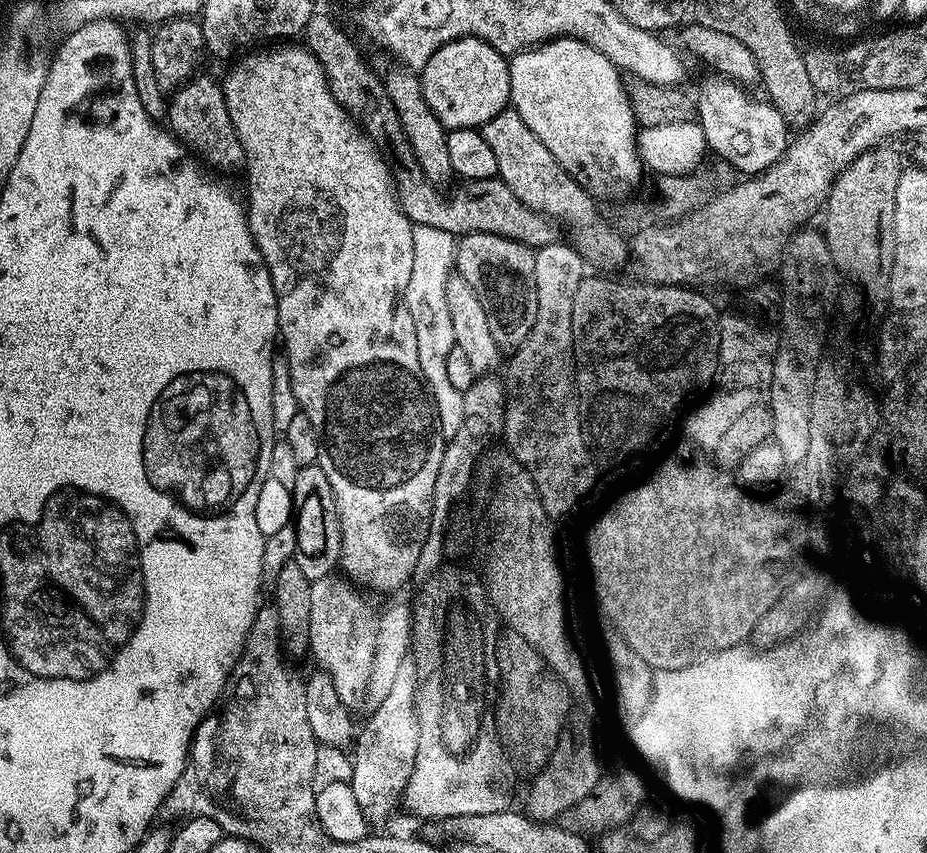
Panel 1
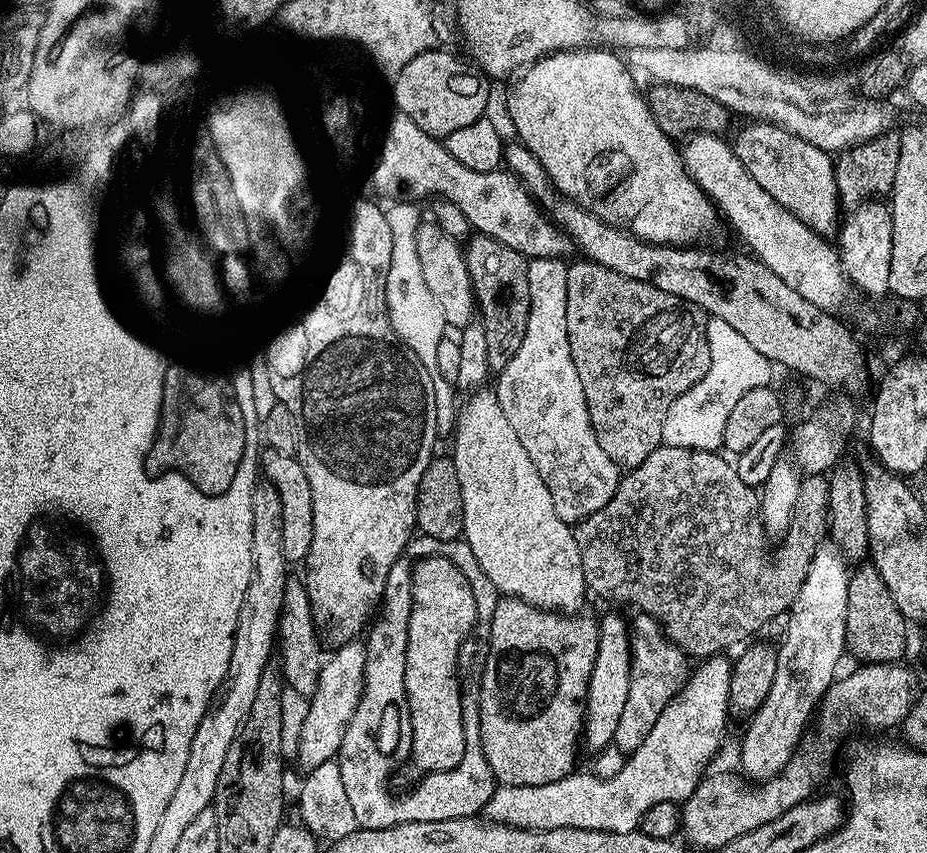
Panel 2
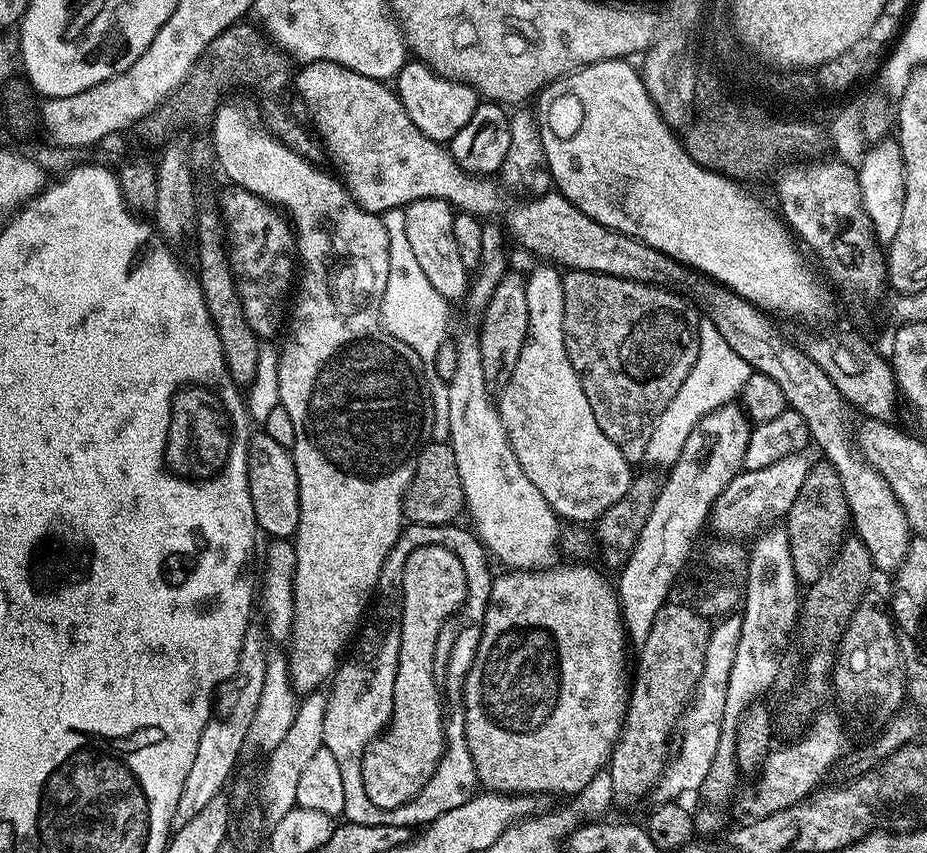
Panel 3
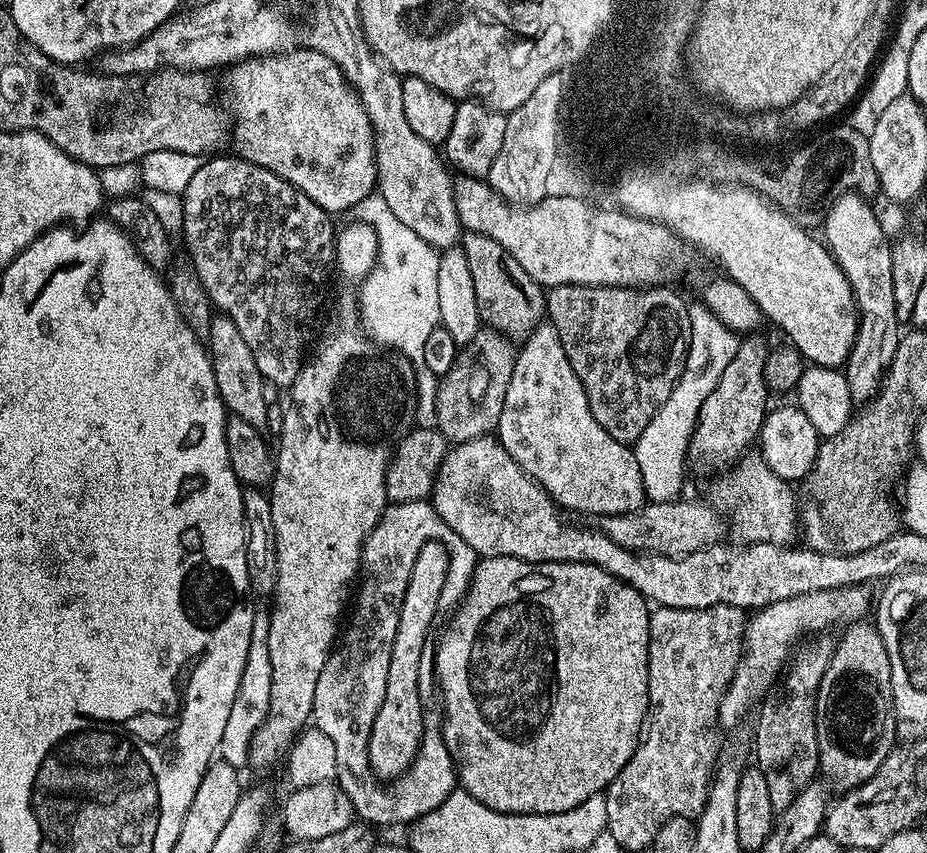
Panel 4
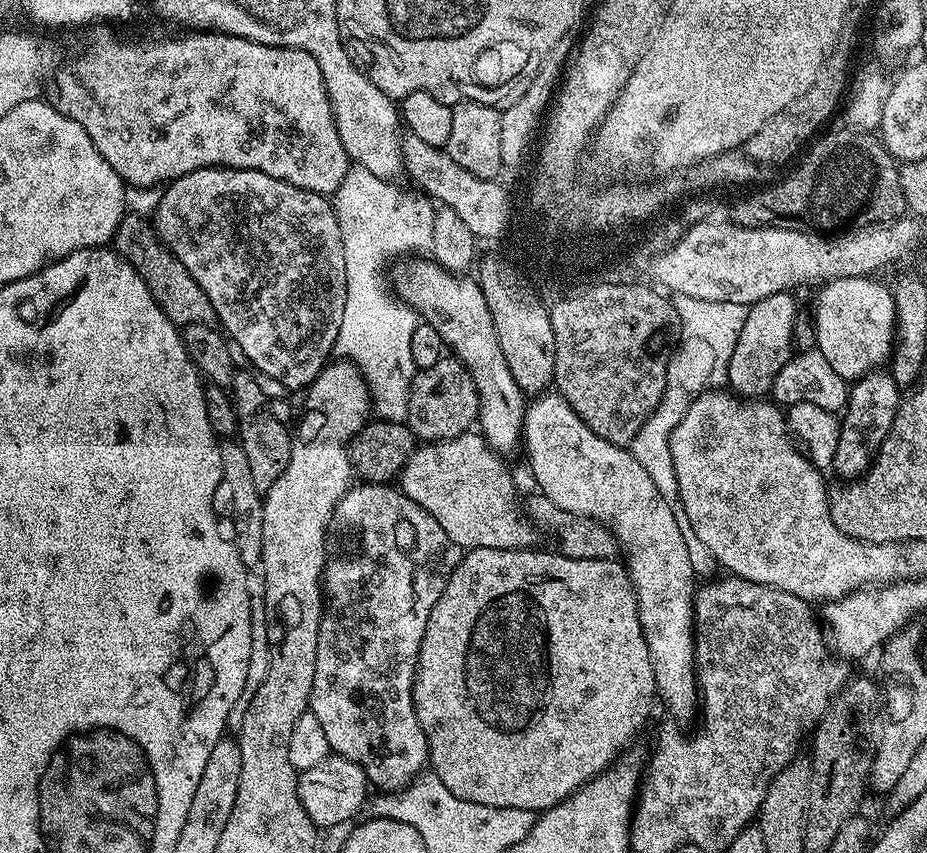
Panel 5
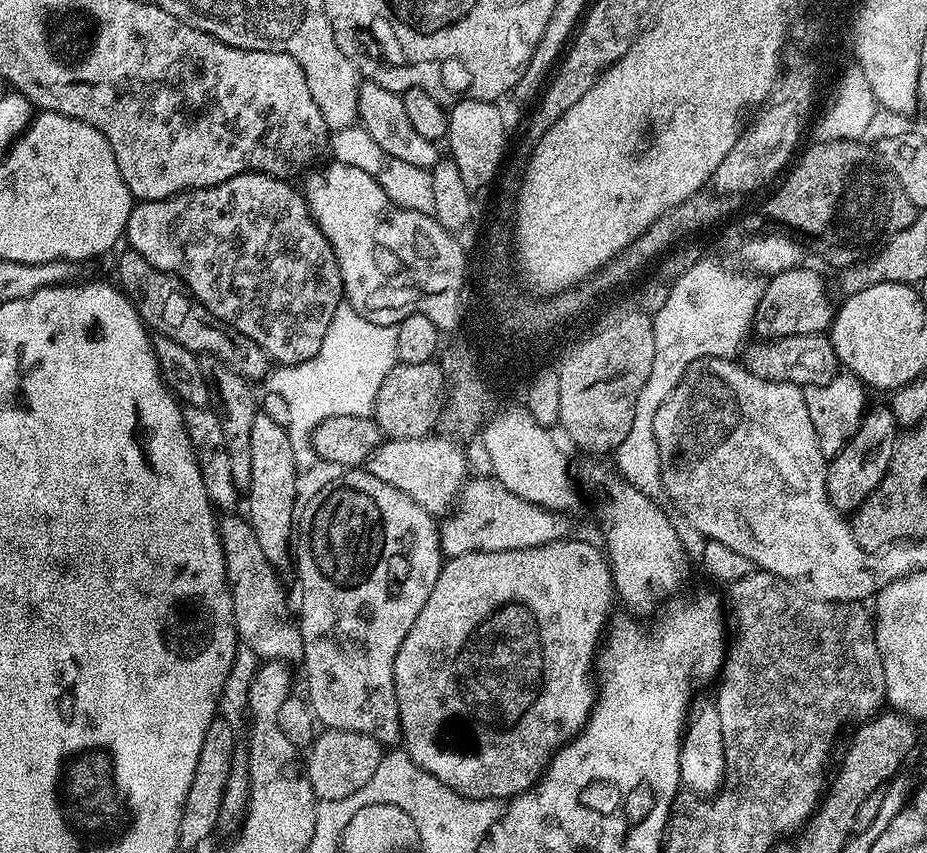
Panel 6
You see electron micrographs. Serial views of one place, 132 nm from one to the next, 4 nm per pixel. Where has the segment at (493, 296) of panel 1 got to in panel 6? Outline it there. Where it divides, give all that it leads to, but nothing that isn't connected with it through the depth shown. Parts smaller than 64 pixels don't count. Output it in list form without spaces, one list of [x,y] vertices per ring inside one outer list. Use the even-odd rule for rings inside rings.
[[[397,362],[382,390],[378,392],[374,419],[380,426],[381,433],[393,440],[418,438],[429,435],[440,420],[440,411],[446,408],[446,379],[439,363],[402,364]]]

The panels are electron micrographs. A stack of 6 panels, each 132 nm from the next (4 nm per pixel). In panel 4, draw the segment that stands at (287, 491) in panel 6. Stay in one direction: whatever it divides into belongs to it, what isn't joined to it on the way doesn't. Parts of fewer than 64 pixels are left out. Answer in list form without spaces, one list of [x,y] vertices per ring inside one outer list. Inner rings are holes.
[[[223,314],[213,315],[210,330],[206,337],[208,355],[212,357],[214,378],[218,382],[218,394],[222,398],[225,409],[238,418],[246,418],[250,426],[264,430],[268,426],[268,404],[262,394],[266,383],[264,375],[258,370],[258,362],[254,362],[254,350],[242,338],[238,326],[229,316]]]

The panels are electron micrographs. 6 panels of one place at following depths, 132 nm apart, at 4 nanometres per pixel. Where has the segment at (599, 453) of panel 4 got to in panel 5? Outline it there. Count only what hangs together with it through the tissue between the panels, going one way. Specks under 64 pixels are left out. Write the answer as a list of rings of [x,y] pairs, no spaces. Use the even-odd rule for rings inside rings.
[[[540,394],[535,398],[529,399],[524,409],[522,452],[528,455],[528,468],[532,471],[532,476],[536,479],[537,486],[540,487],[537,488],[539,495],[550,498],[550,502],[554,502],[554,506],[558,506],[563,512],[586,516],[588,519],[594,520],[596,523],[606,526],[612,531],[612,536],[616,539],[619,551],[626,561],[628,576],[632,580],[632,589],[636,591],[640,625],[642,626],[644,641],[650,650],[650,662],[654,666],[654,682],[656,683],[656,691],[659,699],[661,701],[664,699],[665,706],[668,707],[674,715],[681,716],[682,719],[688,720],[695,712],[696,715],[698,712],[696,638],[694,635],[694,597],[698,587],[698,574],[692,569],[690,550],[686,550],[686,538],[682,538],[682,530],[678,530],[678,522],[674,522],[674,510],[670,510],[670,506],[666,506],[666,498],[662,498],[662,494],[658,494],[658,486],[654,486],[654,482],[650,479],[650,474],[646,474],[646,469],[632,457],[631,451],[629,451],[627,447],[606,442],[606,438],[598,438],[598,434],[594,434],[594,430],[590,430],[586,426],[586,422],[582,422],[582,418],[578,418],[578,414],[574,414],[574,410],[565,402],[563,396],[559,394],[548,395],[549,394]]]

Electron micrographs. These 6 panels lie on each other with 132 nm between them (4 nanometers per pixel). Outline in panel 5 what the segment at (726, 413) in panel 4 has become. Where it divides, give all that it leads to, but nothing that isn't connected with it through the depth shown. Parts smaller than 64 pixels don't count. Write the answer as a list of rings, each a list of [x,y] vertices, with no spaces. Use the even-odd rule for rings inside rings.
[[[791,291],[770,294],[770,298],[762,298],[748,308],[746,322],[742,322],[742,334],[738,334],[738,342],[734,342],[734,354],[730,354],[727,387],[741,398],[764,398],[772,391],[772,383],[782,370],[782,366],[794,354],[792,335],[796,332],[796,300]]]

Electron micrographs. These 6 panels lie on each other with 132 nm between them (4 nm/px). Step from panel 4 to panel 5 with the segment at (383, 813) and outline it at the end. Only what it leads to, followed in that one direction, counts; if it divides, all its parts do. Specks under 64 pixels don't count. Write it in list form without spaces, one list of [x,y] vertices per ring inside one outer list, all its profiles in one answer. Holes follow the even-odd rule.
[[[367,482],[357,483],[349,488],[347,494],[341,496],[340,501],[337,502],[332,512],[330,543],[326,552],[328,557],[324,562],[322,581],[324,617],[320,620],[318,630],[318,662],[314,662],[314,686],[310,697],[310,711],[314,714],[314,718],[318,718],[326,734],[329,749],[335,755],[344,756],[350,762],[362,766],[373,789],[380,792],[398,792],[421,775],[428,764],[426,734],[418,722],[412,697],[412,687],[416,681],[416,660],[420,657],[420,643],[426,634],[426,622],[430,618],[430,610],[434,610],[434,602],[438,602],[448,577],[460,562],[462,552],[454,542],[450,542],[450,538],[446,538],[446,530],[442,530],[442,526],[438,526],[438,522],[434,522],[434,518],[430,518],[430,514],[426,514],[426,510],[422,510],[422,506],[418,506],[418,502],[414,502],[405,492],[401,492],[399,487]]]

